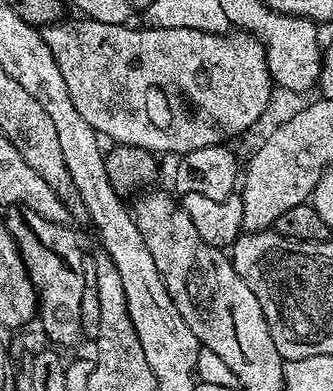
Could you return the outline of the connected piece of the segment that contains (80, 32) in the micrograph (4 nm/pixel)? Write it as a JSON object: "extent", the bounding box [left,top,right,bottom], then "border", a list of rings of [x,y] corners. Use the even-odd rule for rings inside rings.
{"extent":[41,17,272,131],"border":[[[86,17],[80,18],[80,23],[67,23],[68,21],[60,21],[52,26],[42,28],[41,34],[43,40],[49,45],[49,49],[53,53],[53,57],[57,61],[57,65],[61,69],[61,73],[65,77],[65,81],[81,81],[82,83],[91,83],[94,79],[140,79],[143,83],[149,81],[157,81],[164,88],[170,89],[172,92],[180,91],[187,99],[192,99],[197,106],[203,107],[203,111],[207,115],[212,115],[221,126],[227,131],[247,131],[259,118],[263,115],[267,103],[263,100],[263,94],[270,92],[272,88],[266,83],[266,78],[270,75],[270,69],[267,67],[268,52],[265,50],[264,44],[260,42],[254,34],[251,33],[235,33],[239,35],[229,35],[230,33],[216,33],[214,31],[198,31],[197,29],[185,29],[184,27],[156,27],[154,29],[146,29],[147,31],[134,31],[131,25],[122,23],[102,23],[96,19]]]}

